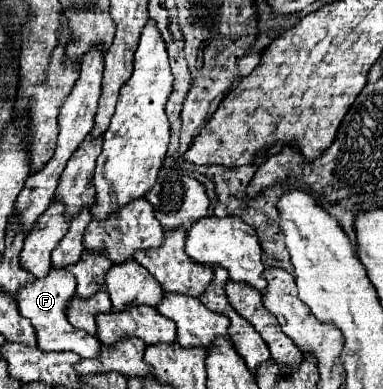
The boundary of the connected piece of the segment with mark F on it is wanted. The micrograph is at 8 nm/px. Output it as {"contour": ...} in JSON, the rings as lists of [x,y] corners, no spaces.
{"contour":[[[52,267],[50,277],[44,277],[42,281],[34,279],[32,283],[22,285],[20,293],[16,295],[16,301],[18,301],[20,315],[30,317],[36,329],[38,347],[42,351],[72,351],[72,353],[78,353],[80,357],[96,357],[100,353],[100,341],[94,335],[72,327],[66,319],[66,305],[74,293],[76,293],[74,275],[68,273],[66,269]]]}

